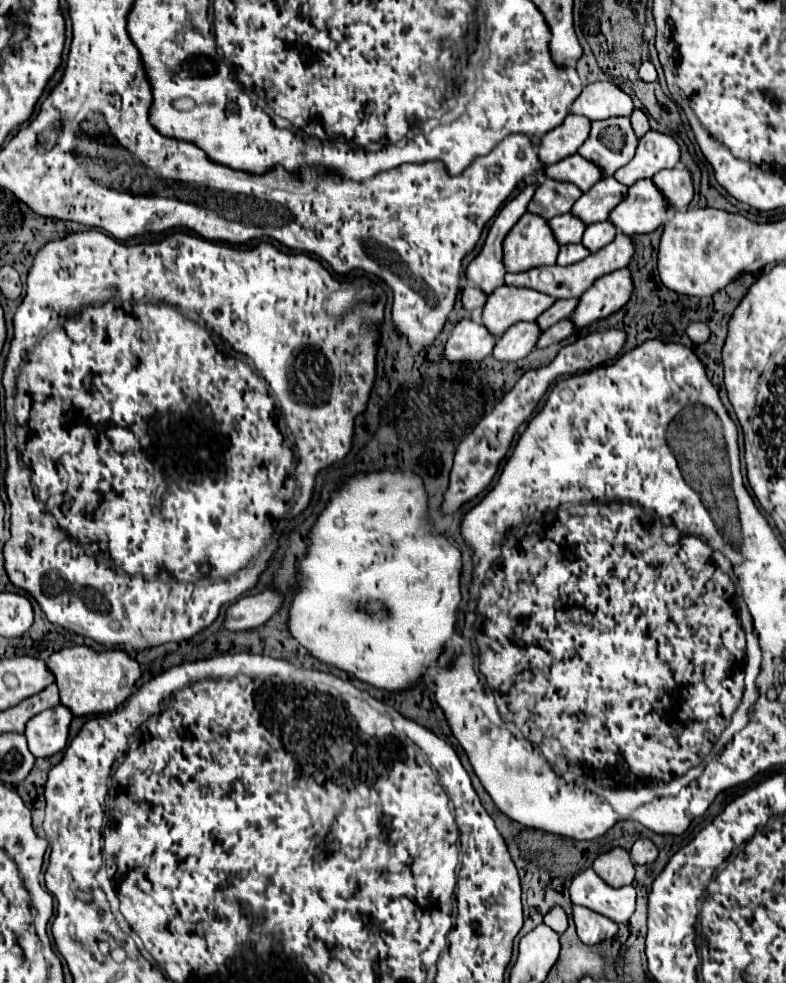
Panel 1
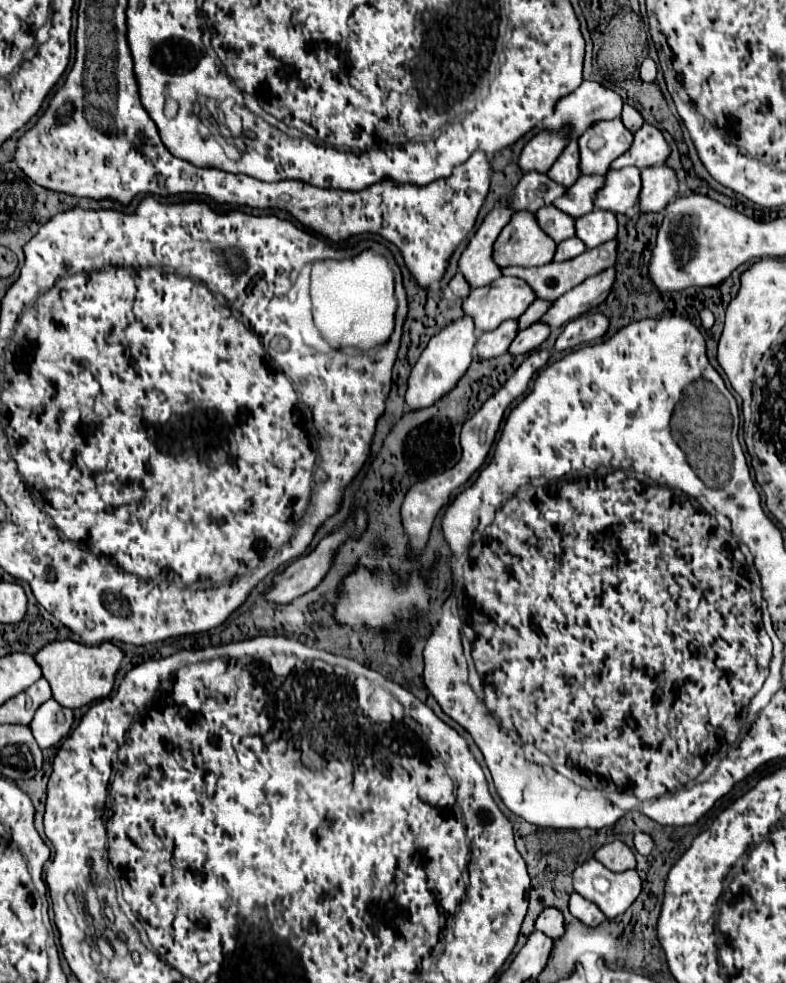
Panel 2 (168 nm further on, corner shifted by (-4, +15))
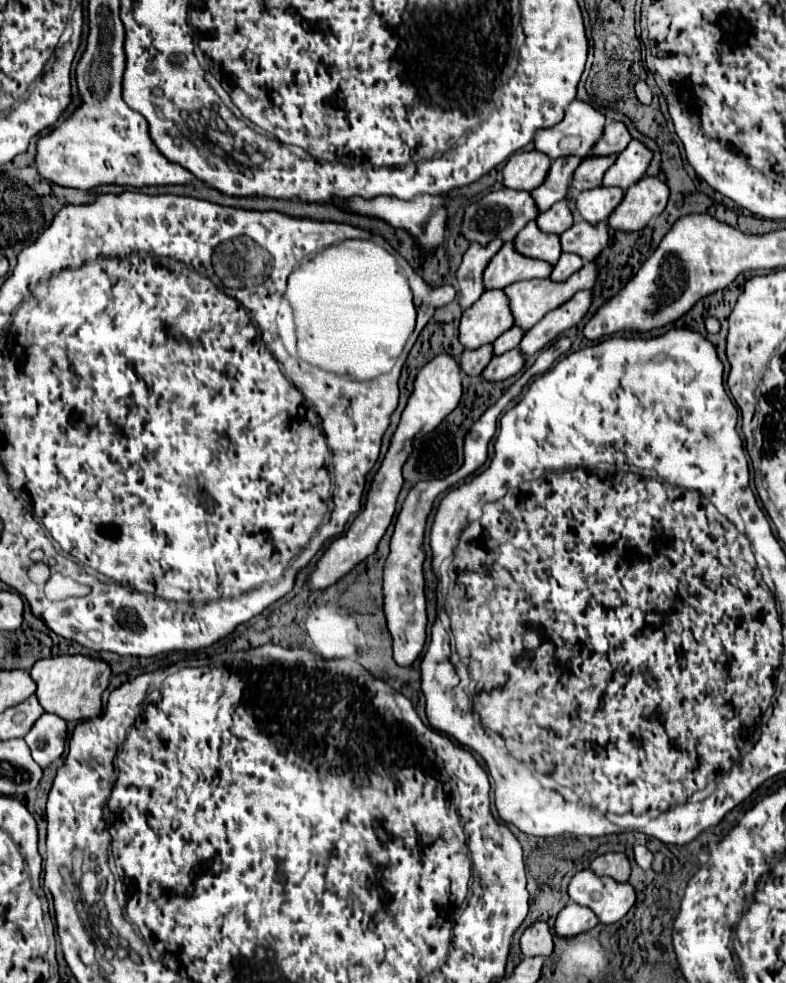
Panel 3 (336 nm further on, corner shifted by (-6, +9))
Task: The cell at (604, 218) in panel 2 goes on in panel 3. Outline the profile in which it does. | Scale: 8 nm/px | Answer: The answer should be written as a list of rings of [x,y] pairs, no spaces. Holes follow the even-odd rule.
[[[576,219],[574,225],[560,235],[560,245],[562,253],[576,253],[584,261],[594,261],[596,255],[608,245],[608,225],[590,225]]]

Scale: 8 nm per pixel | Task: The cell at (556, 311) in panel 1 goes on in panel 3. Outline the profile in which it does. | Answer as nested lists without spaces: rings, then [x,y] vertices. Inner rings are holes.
[[[512,327],[512,329],[508,329],[506,333],[502,333],[502,335],[492,343],[494,355],[502,355],[504,351],[516,349],[518,343],[520,343],[520,339],[522,339],[522,335],[524,335],[524,331],[518,329],[518,327]]]

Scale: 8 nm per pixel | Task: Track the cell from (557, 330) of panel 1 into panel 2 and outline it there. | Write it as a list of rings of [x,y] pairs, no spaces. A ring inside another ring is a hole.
[[[538,321],[538,323],[534,323],[534,325],[530,325],[528,329],[522,329],[522,331],[516,335],[516,339],[512,341],[512,345],[510,345],[508,351],[514,353],[514,355],[528,353],[528,351],[540,347],[540,343],[548,339],[548,335],[550,335],[550,325]]]

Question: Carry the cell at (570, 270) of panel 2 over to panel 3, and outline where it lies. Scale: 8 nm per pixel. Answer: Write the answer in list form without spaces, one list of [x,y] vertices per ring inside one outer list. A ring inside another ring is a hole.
[[[586,263],[580,271],[576,271],[572,275],[572,279],[564,281],[564,283],[556,283],[552,279],[530,279],[530,281],[518,281],[512,283],[504,289],[504,293],[508,293],[508,301],[510,301],[510,311],[514,317],[514,325],[520,327],[522,331],[528,331],[532,325],[536,325],[548,311],[560,307],[562,303],[566,303],[568,299],[572,299],[576,295],[576,291],[582,289],[592,289],[596,281],[596,265],[594,263]]]

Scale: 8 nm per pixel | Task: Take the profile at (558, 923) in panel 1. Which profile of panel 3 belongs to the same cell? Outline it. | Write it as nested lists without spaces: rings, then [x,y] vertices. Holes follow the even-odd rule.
[[[544,921],[532,923],[524,933],[520,941],[520,949],[524,957],[548,957],[554,949],[550,927]]]

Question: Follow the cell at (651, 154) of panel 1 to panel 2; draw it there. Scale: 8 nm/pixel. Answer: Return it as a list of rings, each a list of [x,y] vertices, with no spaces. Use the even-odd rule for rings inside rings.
[[[644,123],[636,133],[634,133],[634,143],[632,147],[622,153],[618,159],[612,161],[612,169],[622,169],[628,165],[634,165],[638,169],[650,167],[650,165],[662,165],[670,157],[670,145],[664,139],[662,131],[656,129],[654,125]]]

